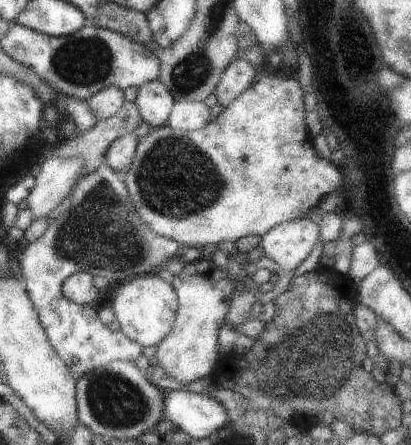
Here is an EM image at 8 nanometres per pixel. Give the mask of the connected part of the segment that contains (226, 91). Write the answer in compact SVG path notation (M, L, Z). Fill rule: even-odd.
M243 58L235 59L223 70L214 89L218 103L224 106L229 104L253 83L253 79L255 79L255 70L251 64Z

